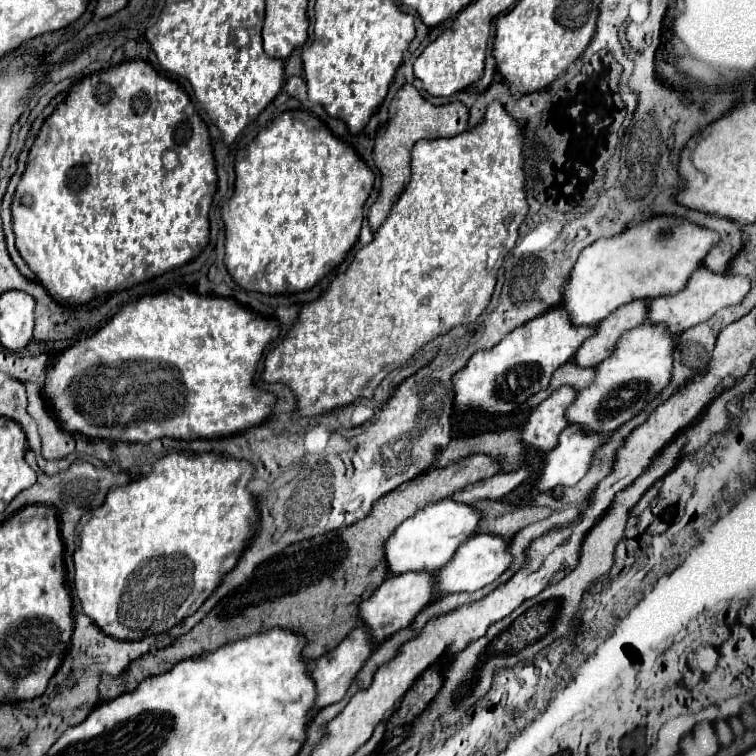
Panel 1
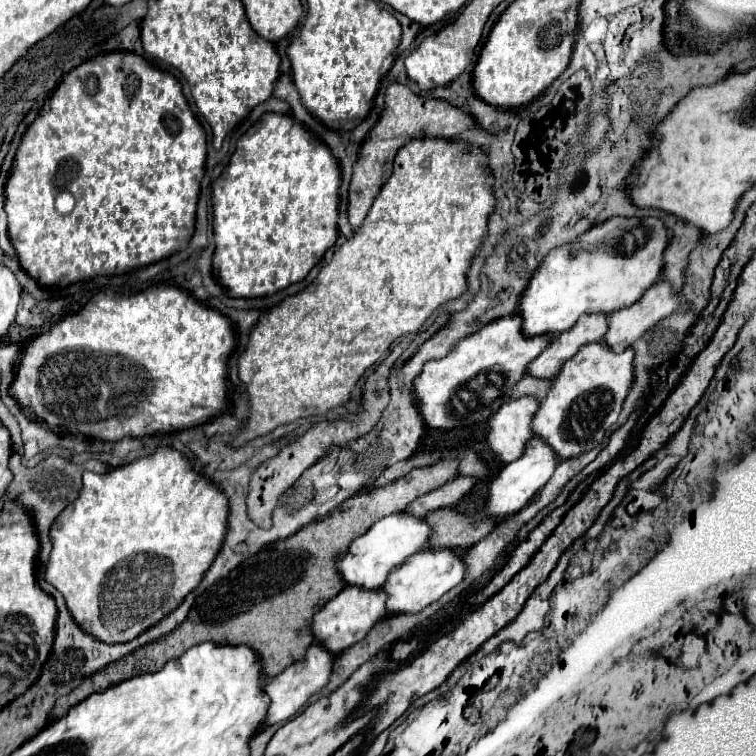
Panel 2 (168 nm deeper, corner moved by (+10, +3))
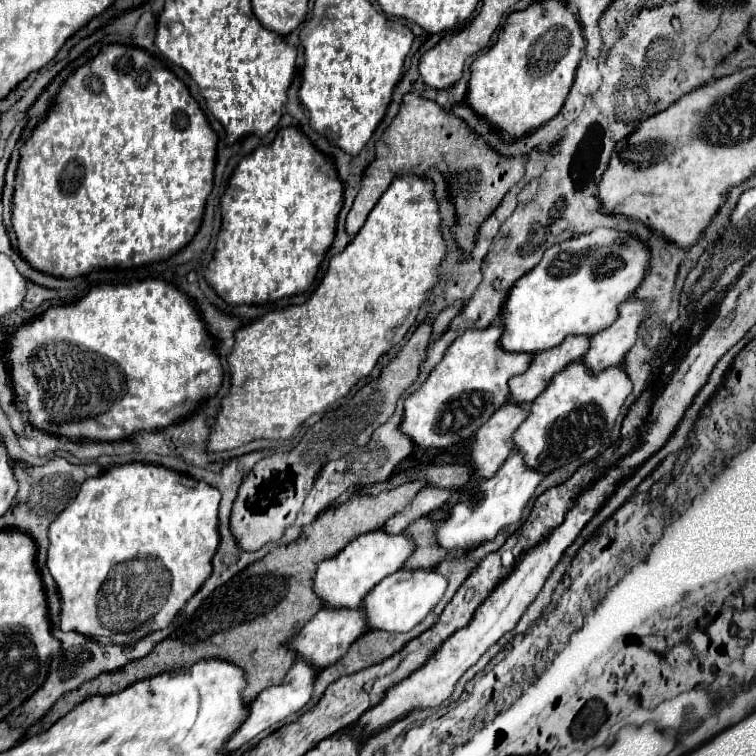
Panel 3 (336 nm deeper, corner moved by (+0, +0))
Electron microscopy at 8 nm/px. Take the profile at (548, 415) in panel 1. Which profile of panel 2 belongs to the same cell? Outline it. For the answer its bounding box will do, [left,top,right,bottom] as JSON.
[487,397,539,463]

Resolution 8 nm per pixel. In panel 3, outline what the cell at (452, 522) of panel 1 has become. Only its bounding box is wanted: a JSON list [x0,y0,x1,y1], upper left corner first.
[315,530,415,608]

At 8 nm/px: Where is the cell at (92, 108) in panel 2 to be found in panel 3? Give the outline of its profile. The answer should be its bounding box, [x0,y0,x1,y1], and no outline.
[13,44,217,280]

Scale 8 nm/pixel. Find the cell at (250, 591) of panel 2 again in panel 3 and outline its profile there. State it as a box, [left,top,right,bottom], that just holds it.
[27,480,427,736]

